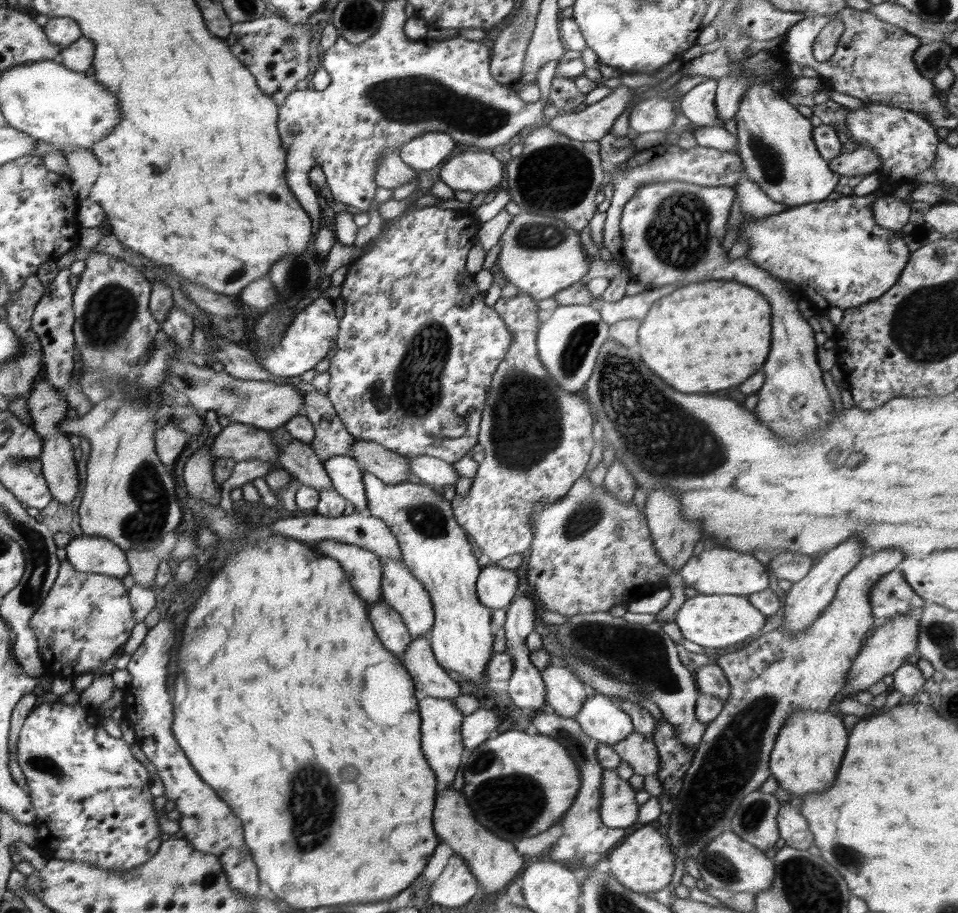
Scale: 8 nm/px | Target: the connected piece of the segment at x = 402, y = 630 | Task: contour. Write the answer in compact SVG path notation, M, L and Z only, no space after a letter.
M383 599L369 606L368 616L384 648L394 656L402 657L406 647L413 641L402 617Z

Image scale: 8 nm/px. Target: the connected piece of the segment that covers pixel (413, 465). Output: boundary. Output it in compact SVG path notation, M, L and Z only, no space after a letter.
M410 457L410 471L424 484L456 485L460 475L452 465L436 457Z

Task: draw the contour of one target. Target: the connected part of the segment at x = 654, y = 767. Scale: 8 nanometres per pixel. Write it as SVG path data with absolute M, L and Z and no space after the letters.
M632 731L623 741L611 746L622 761L632 766L636 774L648 776L661 769L659 752L652 739L639 732Z

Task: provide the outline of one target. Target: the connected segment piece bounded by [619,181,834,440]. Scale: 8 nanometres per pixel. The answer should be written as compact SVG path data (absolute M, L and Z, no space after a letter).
M668 181L659 184L646 184L640 186L634 196L624 205L621 219L620 232L622 237L623 266L629 270L632 281L641 282L644 285L664 286L670 282L706 282L706 280L736 280L740 284L748 284L756 290L760 290L768 302L772 304L772 348L768 354L768 360L764 362L764 376L766 382L758 392L758 418L774 434L786 440L800 440L804 436L816 434L823 430L833 419L833 401L824 381L823 372L819 366L817 357L817 345L815 332L802 317L798 310L798 302L792 298L793 288L788 282L777 276L772 276L761 266L754 264L751 260L738 257L736 260L724 258L724 250L720 248L728 225L728 216L732 202L737 196L734 188L729 186L704 186L692 184L691 182Z

